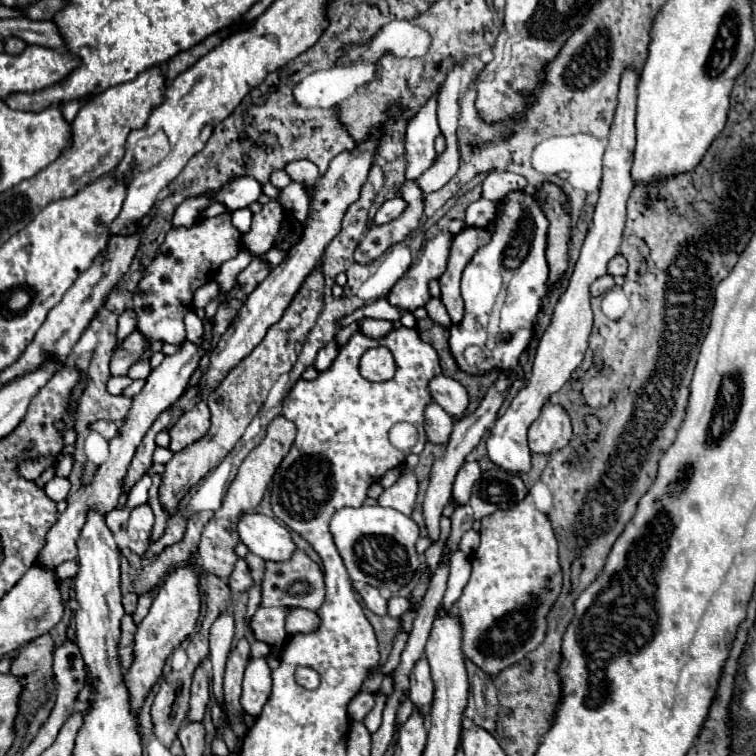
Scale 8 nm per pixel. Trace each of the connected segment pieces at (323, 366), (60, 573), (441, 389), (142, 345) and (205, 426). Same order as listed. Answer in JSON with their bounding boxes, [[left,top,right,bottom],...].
[[313,341,339,373],[55,561,77,585],[429,375,467,419],[111,331,147,375],[169,401,209,453]]

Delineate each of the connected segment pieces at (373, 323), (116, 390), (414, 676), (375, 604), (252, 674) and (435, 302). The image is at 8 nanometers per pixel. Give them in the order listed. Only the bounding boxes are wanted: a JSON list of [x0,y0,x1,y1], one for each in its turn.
[[361,319,393,339],[107,377,131,395],[409,657,433,715],[359,585,387,615],[241,657,271,717],[425,299,451,329]]

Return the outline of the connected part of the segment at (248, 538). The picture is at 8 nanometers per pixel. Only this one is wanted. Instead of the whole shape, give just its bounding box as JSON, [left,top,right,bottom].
[237,513,295,561]

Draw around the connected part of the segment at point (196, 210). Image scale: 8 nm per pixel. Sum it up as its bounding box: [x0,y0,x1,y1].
[173,193,211,227]

